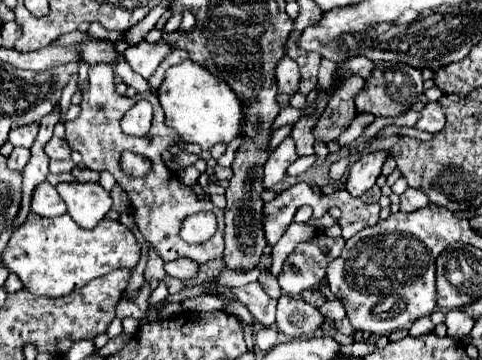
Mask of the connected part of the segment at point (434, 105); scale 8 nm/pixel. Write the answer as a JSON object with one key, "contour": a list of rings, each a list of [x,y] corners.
{"contour":[[[429,102],[429,106],[423,110],[423,118],[417,122],[415,128],[437,134],[443,126],[445,126],[445,114],[441,110],[441,104],[439,102]]]}

